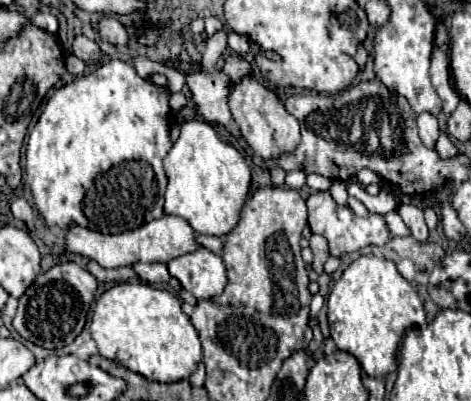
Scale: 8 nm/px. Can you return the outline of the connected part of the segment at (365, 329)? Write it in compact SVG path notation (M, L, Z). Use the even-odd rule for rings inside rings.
M360 256L334 284L328 296L328 324L336 346L350 352L372 378L384 378L396 370L396 350L406 328L426 322L424 306L416 288L386 258Z

